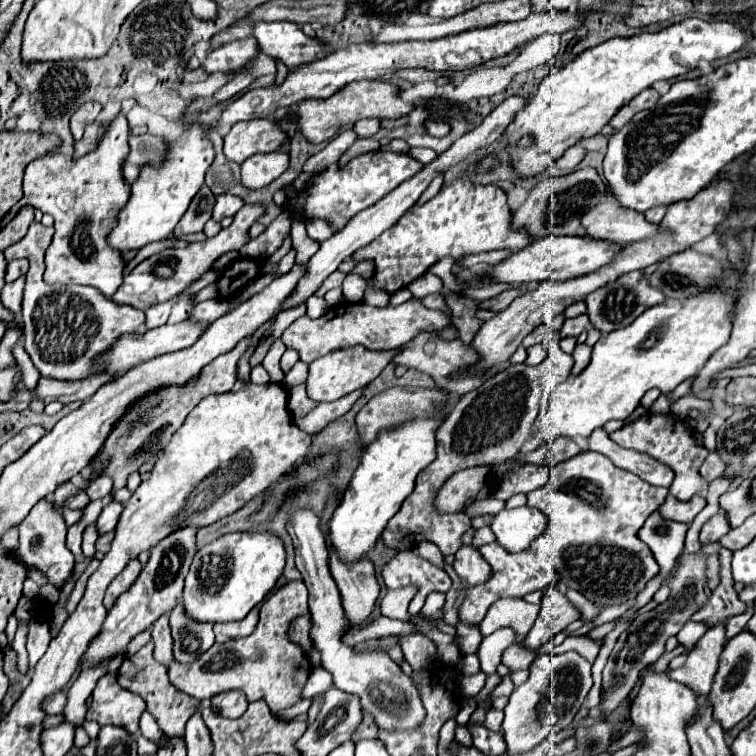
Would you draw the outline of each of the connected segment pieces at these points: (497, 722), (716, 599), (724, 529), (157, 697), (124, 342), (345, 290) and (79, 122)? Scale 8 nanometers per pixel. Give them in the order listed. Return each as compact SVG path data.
M489 710L487 712L487 718L485 718L485 726L493 732L499 732L501 730L501 722L503 722L503 712L501 710Z
M721 548L719 550L719 586L711 592L709 602L705 602L705 606L701 606L701 610L697 610L697 614L693 614L693 622L703 622L709 628L721 624L725 618L743 614L747 610L745 602L739 600L735 588L733 588L733 578L731 578L731 552Z
M719 512L717 516L711 516L699 530L699 542L701 544L709 544L709 542L717 542L721 536L725 536L729 532L729 522L727 516L723 512Z
M153 642L145 644L137 654L133 654L133 656L129 656L129 658L123 660L123 664L119 668L117 680L119 680L121 688L131 690L131 692L139 694L145 700L147 712L153 714L153 718L157 720L161 732L167 734L167 736L185 736L185 722L201 708L201 700L189 698L189 696L177 692L169 684L167 668L153 658Z
M185 320L185 322L179 322L179 324L165 324L165 326L153 328L153 330L147 330L141 336L125 334L113 344L113 348L109 348L109 352L105 352L103 356L97 358L97 364L107 364L109 374L119 374L119 372L123 374L125 370L129 370L129 368L133 368L133 366L137 366L141 362L147 362L151 358L157 358L161 354L169 354L169 352L177 352L177 350L193 346L193 342L197 342L197 338L203 334L203 330L207 326L209 326L209 322Z
M348 274L342 284L342 293L348 303L358 303L364 299L367 282L360 275Z
M85 102L73 116L71 116L71 132L75 134L79 128L83 130L87 122L95 120L97 114L101 112L101 104L99 102Z

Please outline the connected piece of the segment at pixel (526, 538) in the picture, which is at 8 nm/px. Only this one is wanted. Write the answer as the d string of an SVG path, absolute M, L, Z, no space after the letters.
M521 506L513 510L501 510L493 522L491 530L497 542L509 552L527 550L529 544L549 528L549 518L537 508Z

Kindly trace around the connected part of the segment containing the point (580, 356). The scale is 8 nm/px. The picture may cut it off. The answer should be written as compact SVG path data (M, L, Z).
M579 344L573 352L573 360L575 360L575 366L573 366L573 376L581 374L581 370L585 370L585 366L589 366L591 362L591 348L587 344Z

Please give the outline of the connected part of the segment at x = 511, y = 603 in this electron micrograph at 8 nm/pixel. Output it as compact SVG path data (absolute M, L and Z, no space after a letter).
M505 598L505 600L497 600L487 616L483 618L483 622L479 624L481 634L489 636L491 632L503 628L503 626L511 626L515 628L515 644L521 646L521 642L525 640L525 634L531 630L535 618L539 614L539 606L525 602L523 598Z

